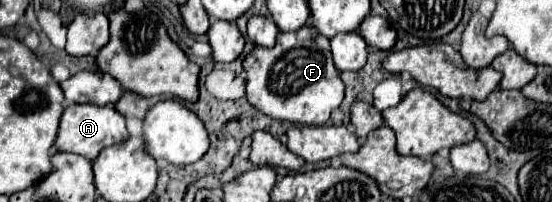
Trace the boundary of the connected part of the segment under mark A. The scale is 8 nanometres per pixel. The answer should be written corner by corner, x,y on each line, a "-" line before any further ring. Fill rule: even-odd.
71,104
63,110
59,134
55,138
55,148
59,152
73,152
79,156
85,156
87,160
95,162
99,152
105,146
121,144
129,138
129,132
125,128
125,118
113,108
113,106
93,106
93,104

